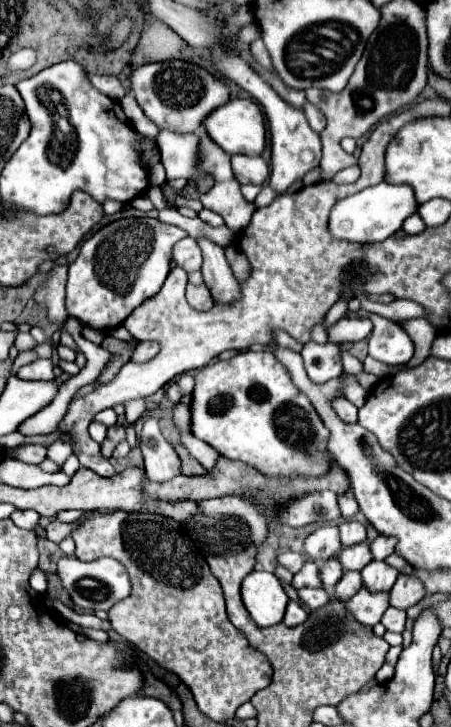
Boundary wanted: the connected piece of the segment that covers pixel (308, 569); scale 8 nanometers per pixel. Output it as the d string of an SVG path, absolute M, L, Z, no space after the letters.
M311 559L305 561L305 565L301 567L301 571L293 577L293 587L301 589L301 587L321 587L319 579L317 579L317 563L313 563Z

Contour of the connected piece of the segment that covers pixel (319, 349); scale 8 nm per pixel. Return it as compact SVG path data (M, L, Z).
M309 341L301 349L301 357L305 361L305 371L307 371L309 379L315 383L325 383L343 373L341 349L335 343L319 345L315 341Z

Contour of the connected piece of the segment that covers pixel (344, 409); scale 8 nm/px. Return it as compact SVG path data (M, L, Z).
M337 399L333 401L333 409L337 411L337 415L345 421L345 423L357 423L357 407L353 403L349 403L347 399Z

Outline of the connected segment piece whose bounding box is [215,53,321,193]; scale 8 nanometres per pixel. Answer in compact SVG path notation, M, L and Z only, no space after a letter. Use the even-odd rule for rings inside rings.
M215 53L217 57L217 67L219 71L235 81L241 89L251 93L251 97L263 107L267 121L269 121L269 131L271 131L271 177L269 185L275 191L285 191L289 189L295 181L301 181L309 171L313 171L319 161L321 161L321 141L319 135L313 133L313 129L307 125L307 119L303 115L303 109L293 109L287 105L245 61L235 57L233 53Z

